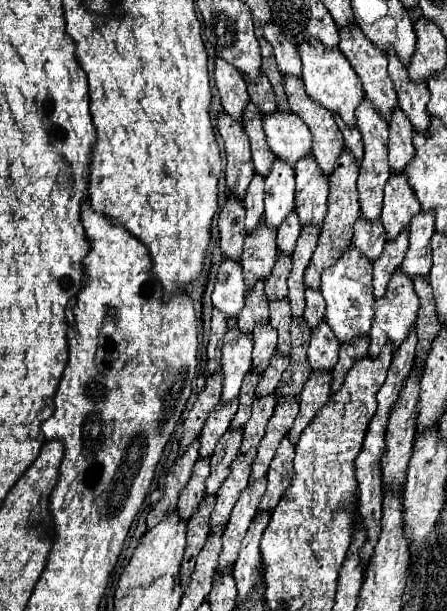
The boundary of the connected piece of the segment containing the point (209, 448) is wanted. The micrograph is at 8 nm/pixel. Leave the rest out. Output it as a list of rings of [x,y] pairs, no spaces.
[[[233,400],[229,404],[217,404],[215,410],[209,414],[201,434],[199,434],[199,458],[209,458],[211,452],[215,450],[215,444],[219,442],[219,438],[229,430],[229,422],[233,420],[235,412],[237,412],[239,400]]]

